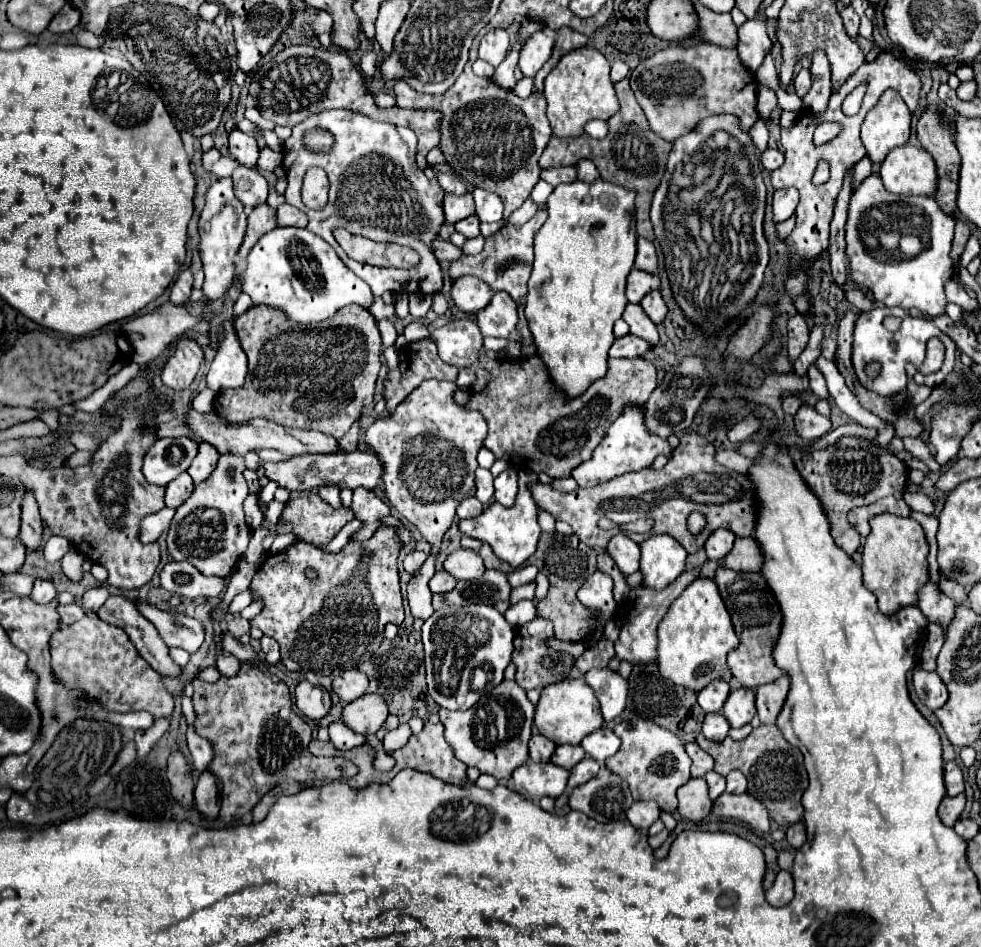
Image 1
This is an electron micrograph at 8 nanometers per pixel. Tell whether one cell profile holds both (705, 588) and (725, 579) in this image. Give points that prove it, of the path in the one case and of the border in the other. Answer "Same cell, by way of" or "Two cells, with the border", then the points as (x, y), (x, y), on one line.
Two cells, with the border (713, 578), (718, 587), (718, 592), (730, 613), (734, 630), (739, 636), (739, 646), (727, 655), (728, 665)

